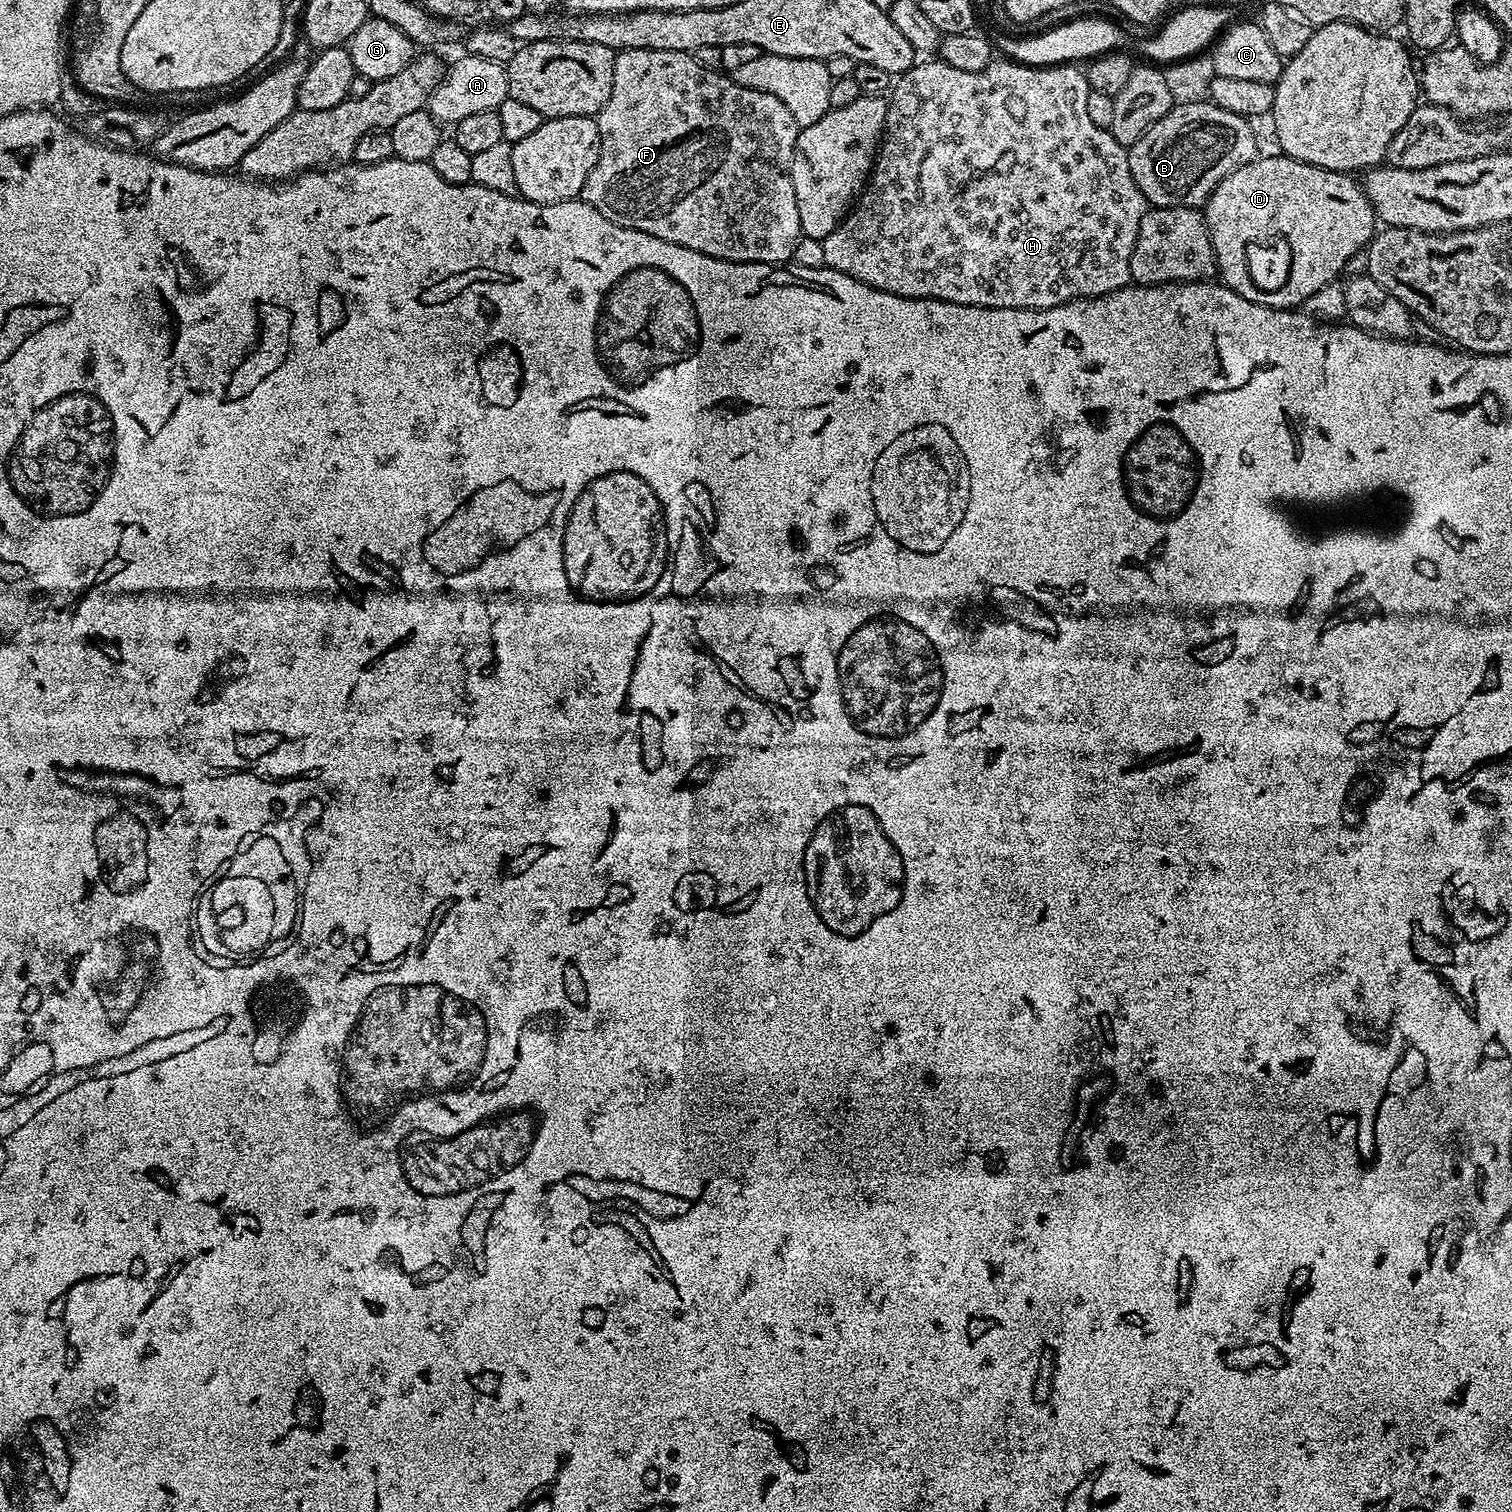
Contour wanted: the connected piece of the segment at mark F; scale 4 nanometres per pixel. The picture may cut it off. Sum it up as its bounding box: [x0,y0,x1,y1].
[582,48,802,265]

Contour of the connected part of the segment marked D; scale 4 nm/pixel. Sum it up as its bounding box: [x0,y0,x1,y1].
[1202,154,1378,310]

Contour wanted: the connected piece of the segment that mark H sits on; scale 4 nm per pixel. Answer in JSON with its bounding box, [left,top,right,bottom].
[822,58,1150,308]

